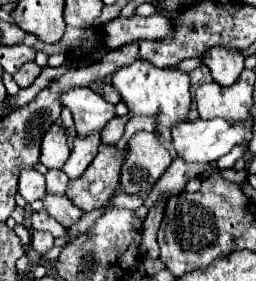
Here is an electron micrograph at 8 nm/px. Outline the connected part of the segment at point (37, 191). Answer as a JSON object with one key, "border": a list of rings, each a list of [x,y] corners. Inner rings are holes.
{"border":[[[28,169],[26,173],[22,173],[22,179],[18,179],[18,193],[28,201],[36,201],[42,199],[46,195],[46,181],[44,175],[36,169]]]}

